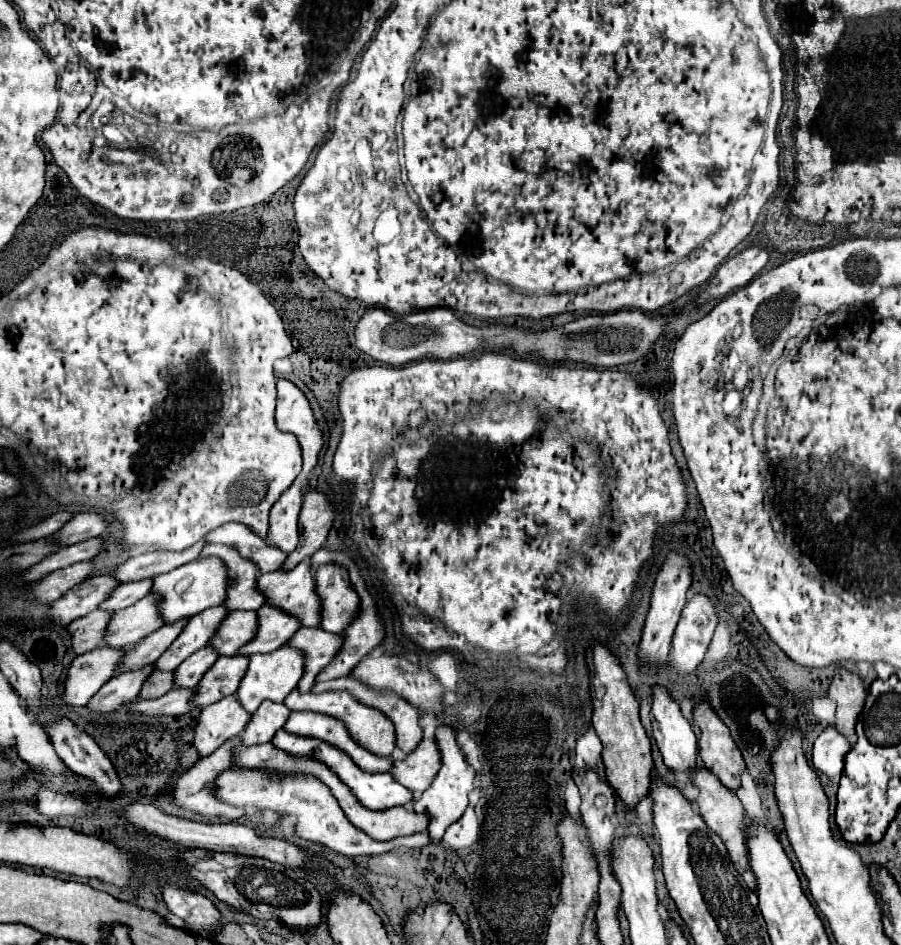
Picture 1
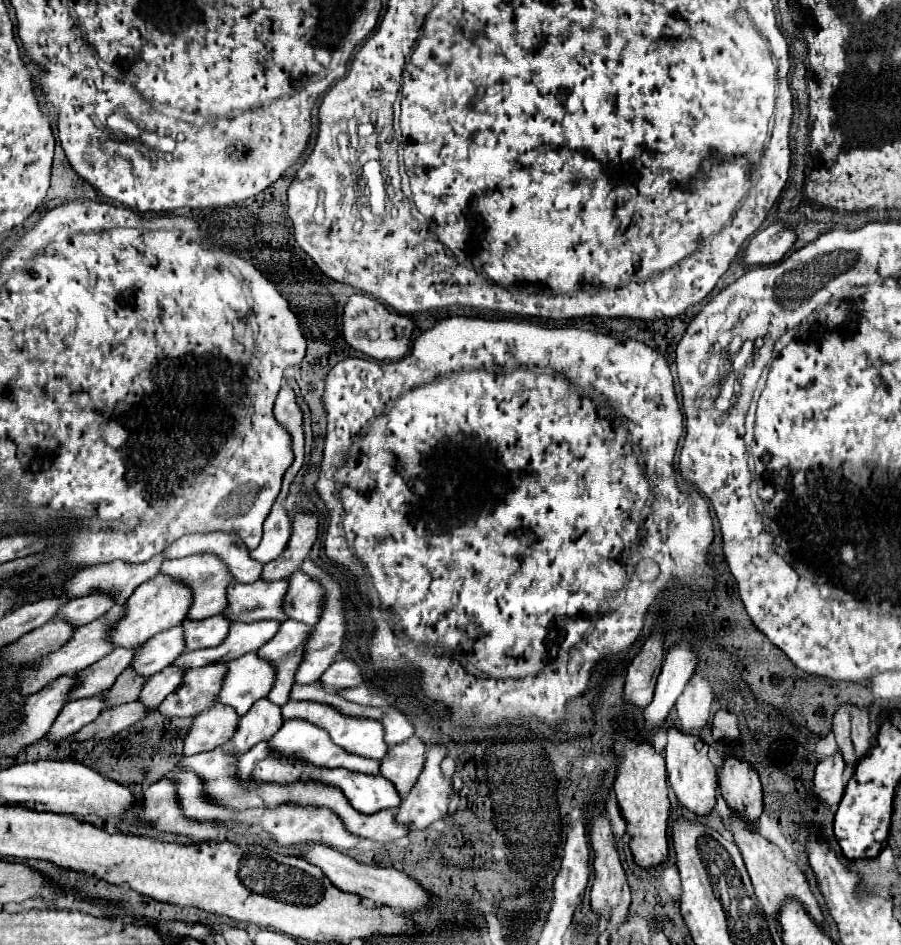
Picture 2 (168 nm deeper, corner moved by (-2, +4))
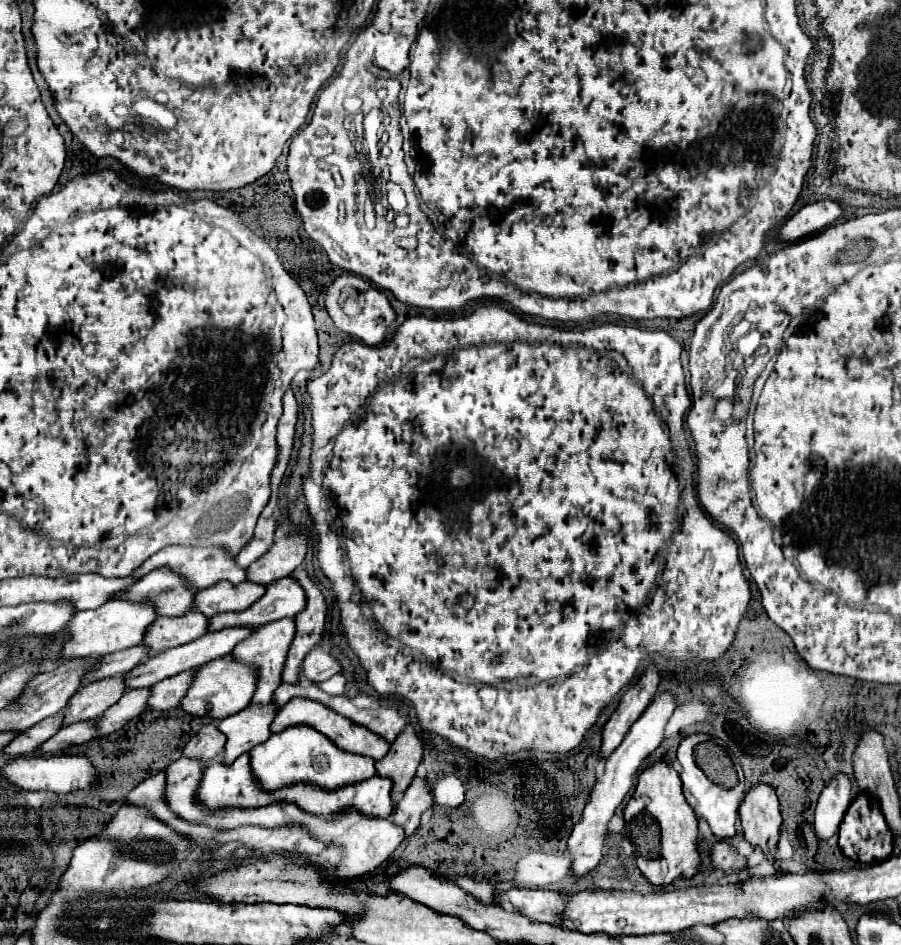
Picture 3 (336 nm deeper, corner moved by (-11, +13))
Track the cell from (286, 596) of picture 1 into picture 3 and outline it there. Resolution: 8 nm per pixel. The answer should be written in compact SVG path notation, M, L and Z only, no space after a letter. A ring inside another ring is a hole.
M218 582L216 586L210 586L208 590L200 590L194 594L192 612L200 612L206 618L220 612L240 612L250 608L264 592L266 588L254 582Z

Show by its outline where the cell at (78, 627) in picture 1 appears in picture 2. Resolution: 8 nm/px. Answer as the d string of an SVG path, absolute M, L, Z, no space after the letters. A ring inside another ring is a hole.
M63 619L49 621L47 625L31 631L29 635L23 635L15 643L11 643L5 649L5 655L9 657L9 663L13 663L13 665L31 663L31 661L63 647L63 643L67 643L67 639L71 639L75 629L77 629L75 625L71 625Z

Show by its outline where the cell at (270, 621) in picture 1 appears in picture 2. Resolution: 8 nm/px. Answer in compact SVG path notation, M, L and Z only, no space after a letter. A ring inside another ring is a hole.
M263 619L259 623L235 623L235 627L231 627L227 639L219 647L185 651L185 655L181 655L175 663L179 667L201 667L209 663L227 663L231 659L237 659L239 655L245 655L249 651L257 651L259 647L263 647L263 643L275 637L279 627L281 623L275 623L271 619Z

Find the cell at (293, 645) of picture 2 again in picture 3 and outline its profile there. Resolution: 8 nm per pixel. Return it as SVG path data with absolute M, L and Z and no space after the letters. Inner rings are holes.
M282 618L276 622L270 622L268 626L260 626L252 632L252 638L244 638L244 642L240 642L240 646L236 646L236 650L232 650L232 658L244 664L252 664L256 666L256 692L252 696L252 704L268 704L272 700L272 692L276 690L276 686L280 684L280 672L288 654L288 646L294 638L294 620L292 618Z

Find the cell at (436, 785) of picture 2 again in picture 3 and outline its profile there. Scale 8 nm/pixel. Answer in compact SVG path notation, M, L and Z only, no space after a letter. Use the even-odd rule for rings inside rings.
M414 778L408 790L404 792L404 798L394 806L390 820L392 824L400 826L408 838L416 832L420 824L420 814L432 808L432 804L434 804L434 796L430 784L424 778Z

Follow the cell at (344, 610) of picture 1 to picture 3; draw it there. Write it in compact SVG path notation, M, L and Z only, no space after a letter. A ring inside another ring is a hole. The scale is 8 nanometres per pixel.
M290 576L274 582L266 588L264 598L256 602L256 606L250 606L242 612L224 612L210 618L212 626L208 626L208 632L222 630L224 626L262 626L280 618L294 618L300 610L306 606L306 596L300 584L292 580Z

